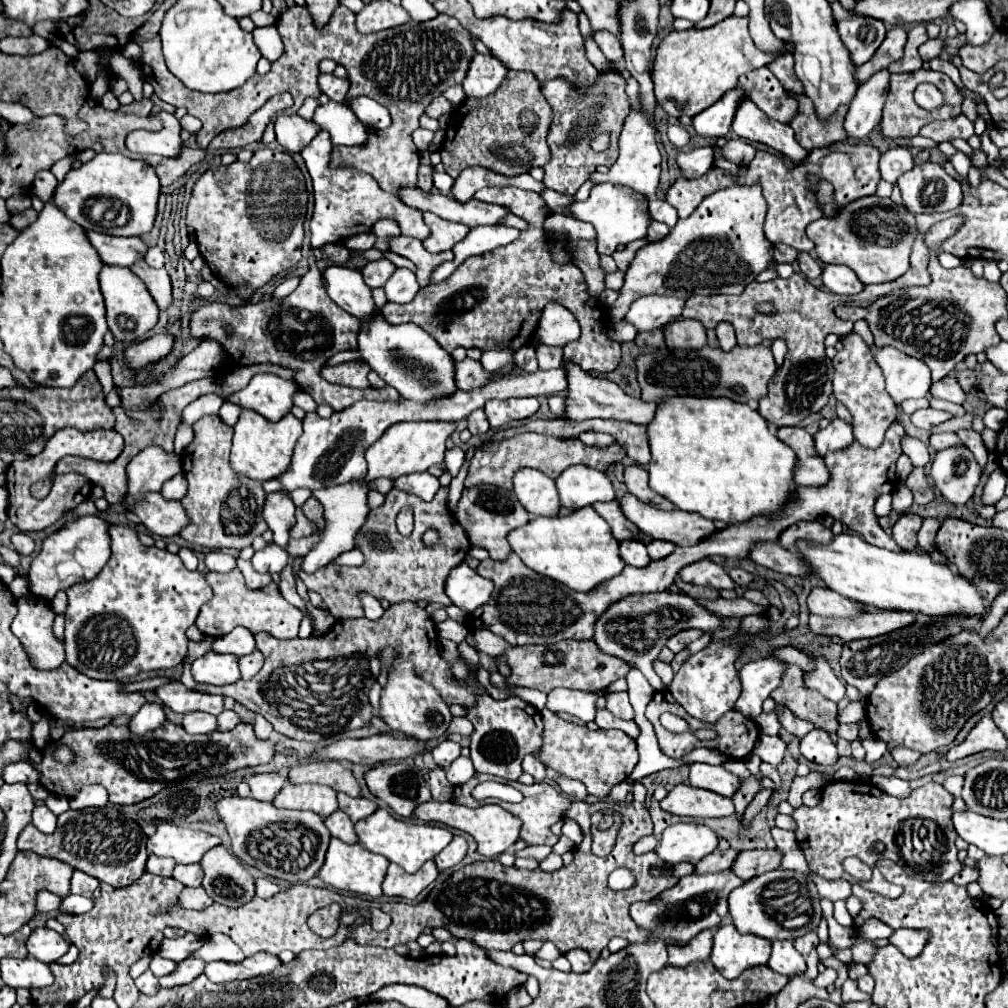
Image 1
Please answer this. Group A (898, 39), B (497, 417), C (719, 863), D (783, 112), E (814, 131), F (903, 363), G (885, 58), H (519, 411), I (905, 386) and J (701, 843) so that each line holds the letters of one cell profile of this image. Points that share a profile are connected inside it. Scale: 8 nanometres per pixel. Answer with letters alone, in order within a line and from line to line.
A G
B H
C
D
E
F I
J

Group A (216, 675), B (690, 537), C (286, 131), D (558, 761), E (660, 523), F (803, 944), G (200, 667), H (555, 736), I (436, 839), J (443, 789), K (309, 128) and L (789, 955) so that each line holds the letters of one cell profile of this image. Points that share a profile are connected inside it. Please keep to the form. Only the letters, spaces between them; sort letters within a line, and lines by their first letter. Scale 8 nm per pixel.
A G
B E
C K
D H
F
I
J
L

